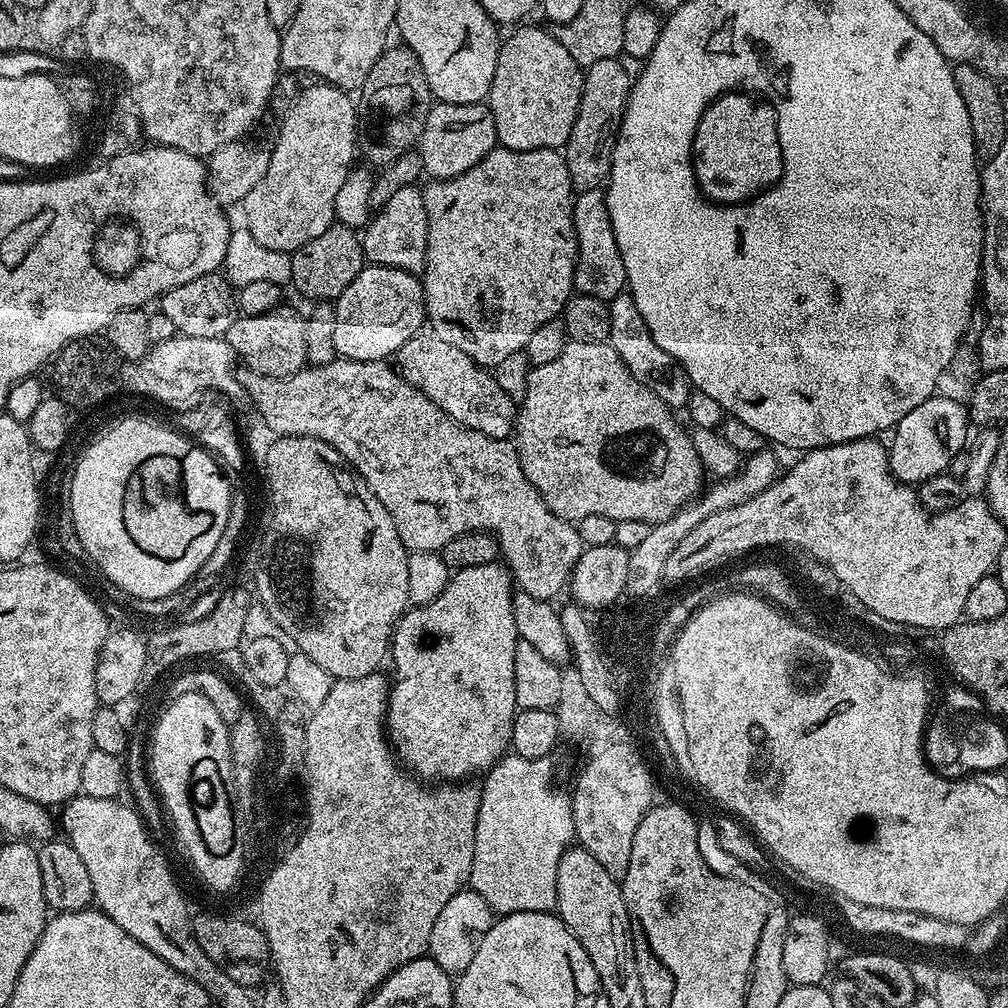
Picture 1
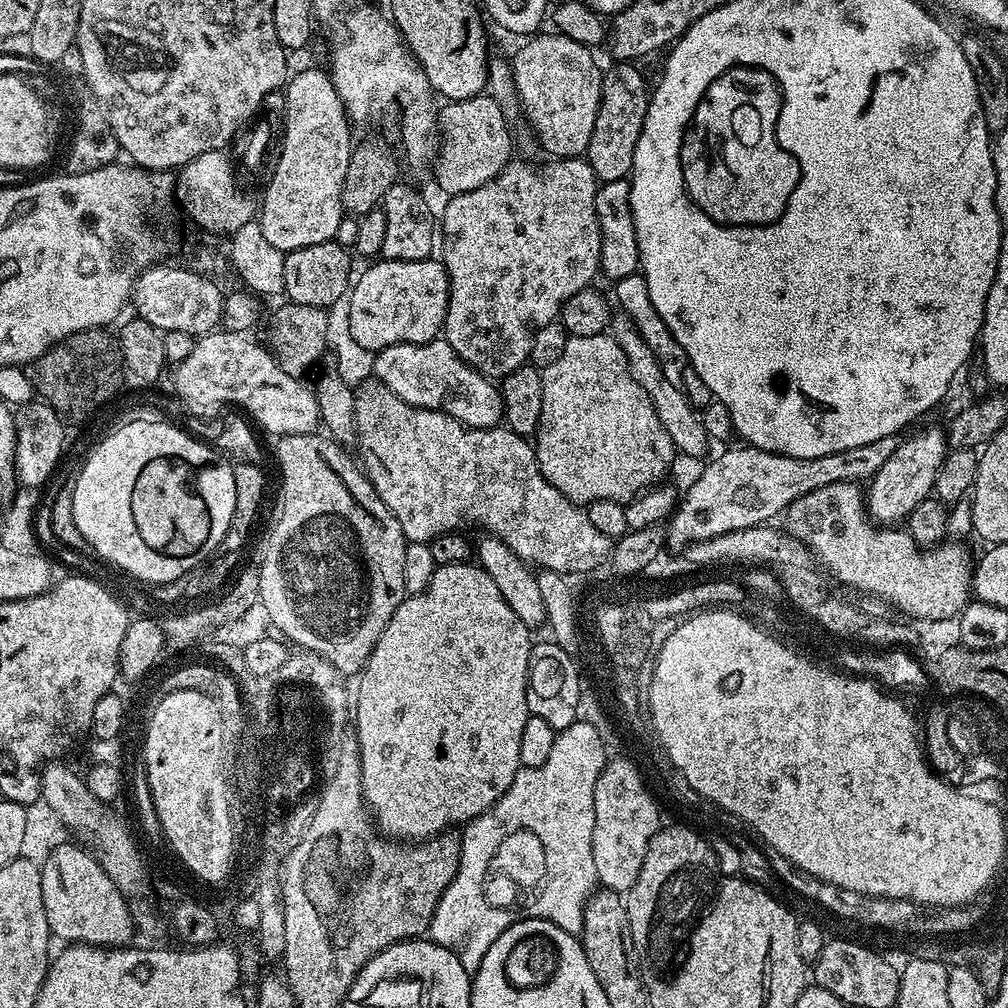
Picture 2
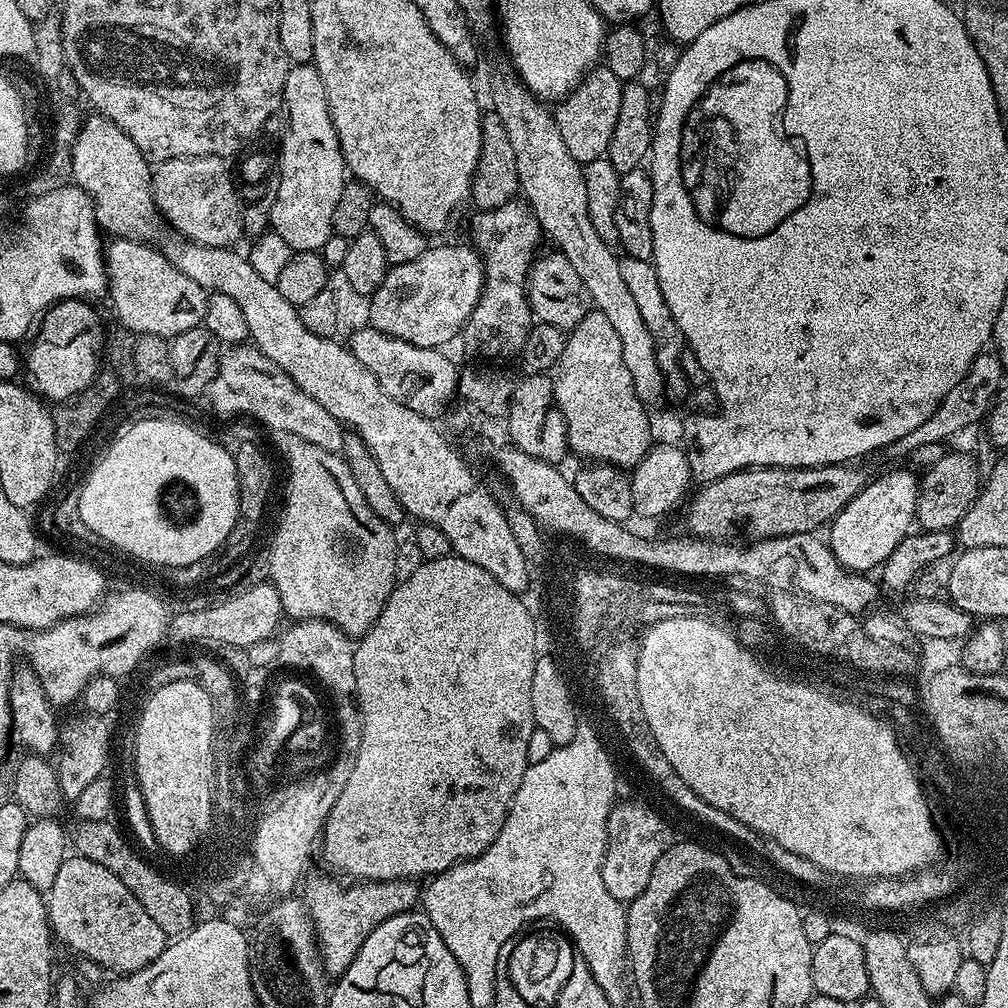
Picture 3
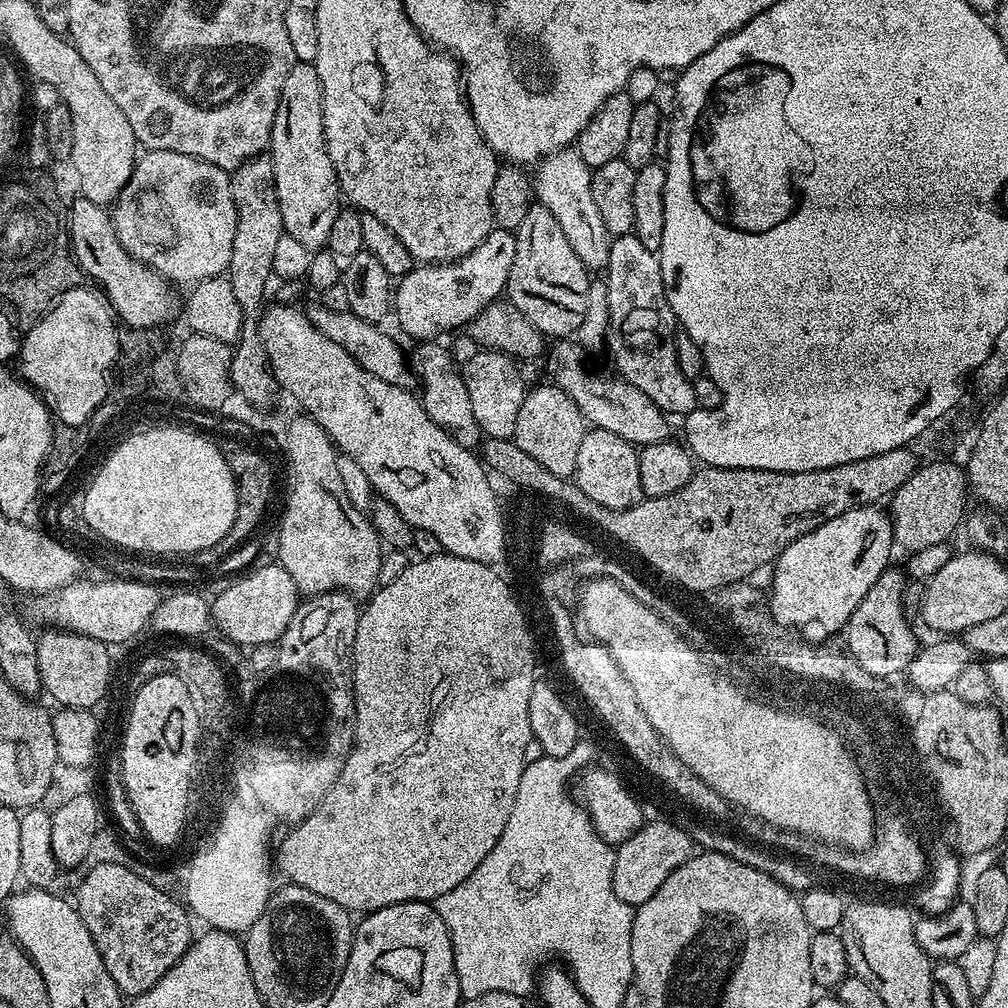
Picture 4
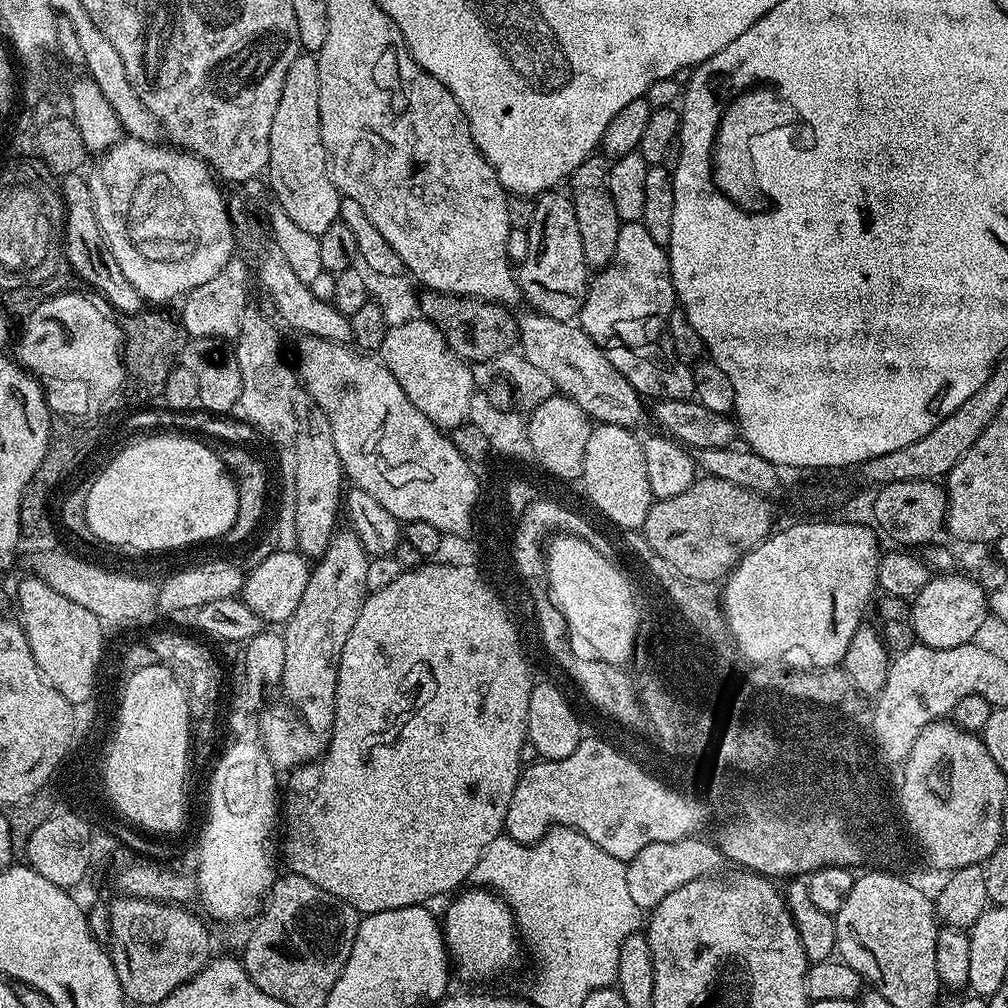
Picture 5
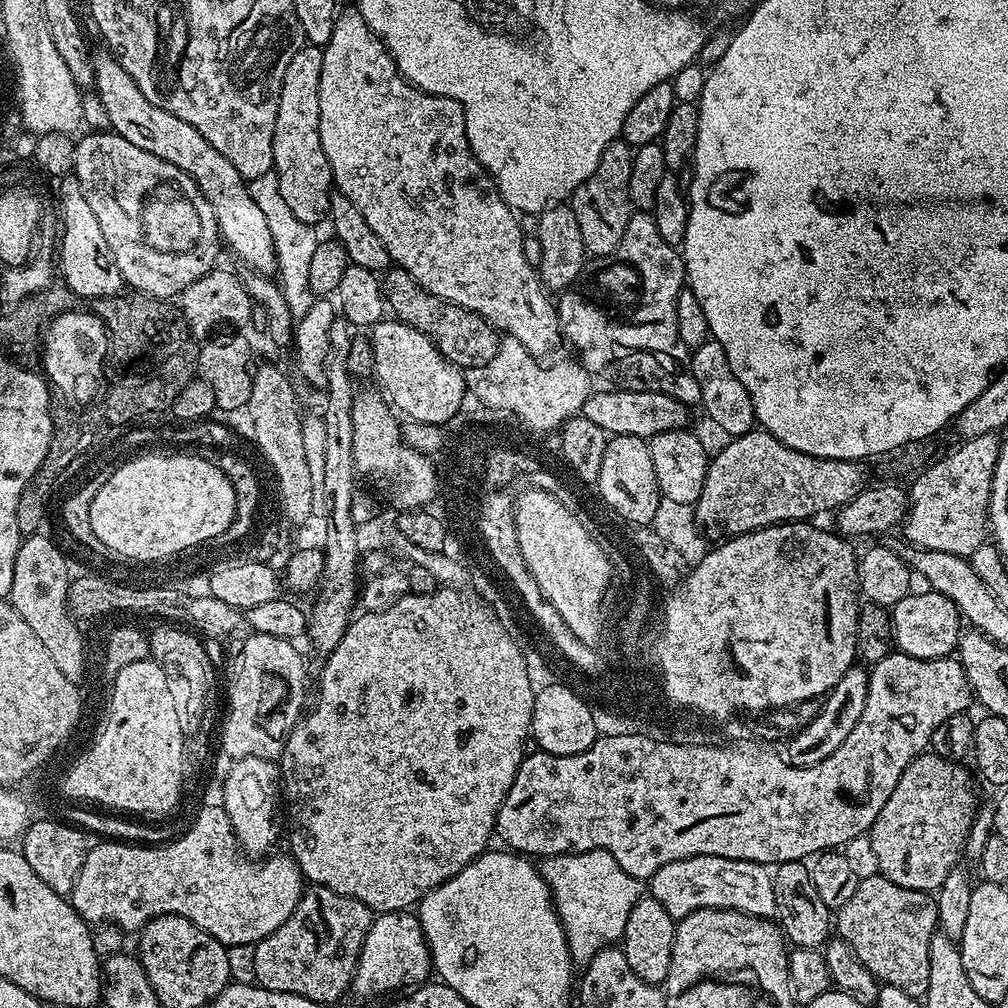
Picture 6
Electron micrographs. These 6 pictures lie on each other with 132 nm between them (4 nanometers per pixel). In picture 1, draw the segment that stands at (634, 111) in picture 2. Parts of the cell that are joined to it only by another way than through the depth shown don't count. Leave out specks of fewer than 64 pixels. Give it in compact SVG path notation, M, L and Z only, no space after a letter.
M602 58L602 62L594 62L583 69L584 89L578 106L578 114L574 118L574 126L570 130L570 138L565 142L562 155L566 162L566 170L570 174L570 182L577 193L594 190L607 181L612 165L612 151L616 145L616 134L628 105L628 95L632 93L633 77L628 77L626 69L617 58Z

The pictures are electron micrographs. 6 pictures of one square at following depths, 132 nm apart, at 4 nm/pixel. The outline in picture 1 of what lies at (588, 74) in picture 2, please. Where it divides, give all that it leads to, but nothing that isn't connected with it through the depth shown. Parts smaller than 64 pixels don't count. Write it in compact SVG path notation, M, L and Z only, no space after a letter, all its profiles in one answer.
M519 28L501 43L494 82L486 101L494 118L499 147L515 152L563 149L578 114L584 89L583 71L580 64L570 58L570 50L566 50L551 31Z

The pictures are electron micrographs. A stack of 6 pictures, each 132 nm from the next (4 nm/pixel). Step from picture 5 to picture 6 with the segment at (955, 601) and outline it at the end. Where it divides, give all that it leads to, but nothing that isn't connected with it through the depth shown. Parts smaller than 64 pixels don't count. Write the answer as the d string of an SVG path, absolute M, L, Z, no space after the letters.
M913 590L906 598L902 598L902 602L892 605L892 643L899 651L914 658L943 660L957 651L962 631L962 617L954 602L950 602L950 598L931 590L923 591Z

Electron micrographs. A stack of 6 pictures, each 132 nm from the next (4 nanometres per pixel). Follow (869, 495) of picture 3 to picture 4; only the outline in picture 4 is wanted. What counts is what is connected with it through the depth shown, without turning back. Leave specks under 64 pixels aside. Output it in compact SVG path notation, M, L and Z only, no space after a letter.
M863 504L861 508L846 510L846 514L838 514L838 518L830 518L818 530L800 536L774 561L772 572L772 596L767 597L767 607L773 619L779 625L787 625L809 642L823 642L833 639L848 623L855 608L863 596L884 569L889 567L888 559L894 551L892 535L892 517L883 507L874 504Z

